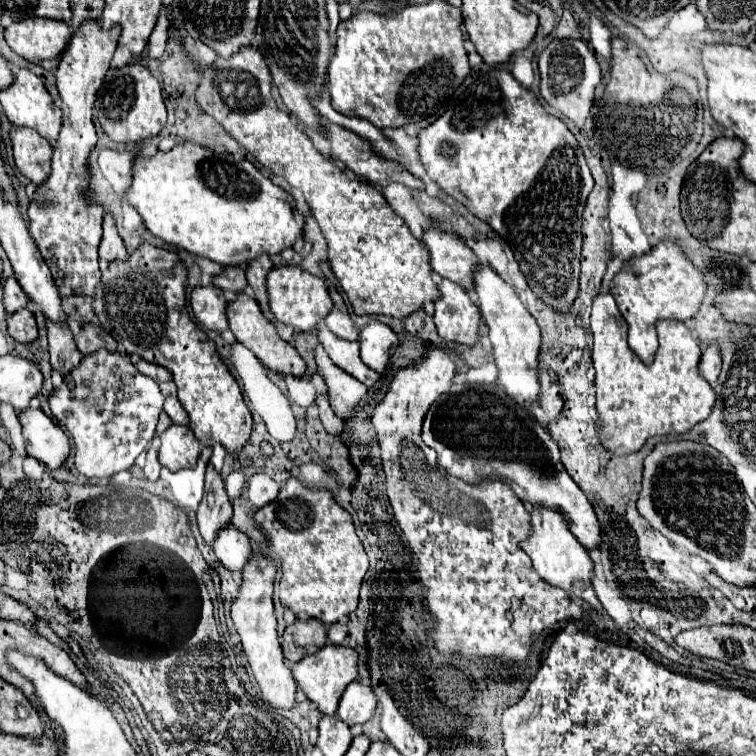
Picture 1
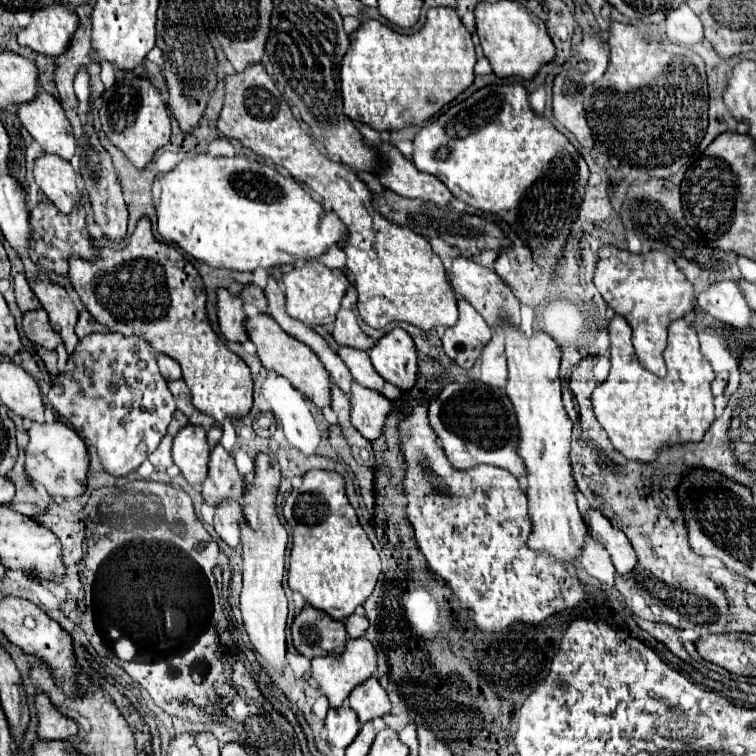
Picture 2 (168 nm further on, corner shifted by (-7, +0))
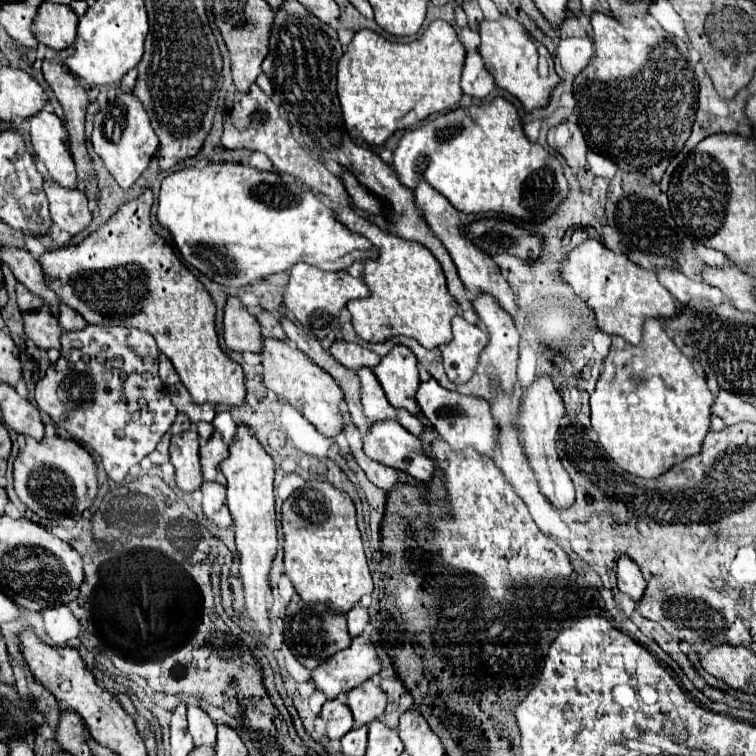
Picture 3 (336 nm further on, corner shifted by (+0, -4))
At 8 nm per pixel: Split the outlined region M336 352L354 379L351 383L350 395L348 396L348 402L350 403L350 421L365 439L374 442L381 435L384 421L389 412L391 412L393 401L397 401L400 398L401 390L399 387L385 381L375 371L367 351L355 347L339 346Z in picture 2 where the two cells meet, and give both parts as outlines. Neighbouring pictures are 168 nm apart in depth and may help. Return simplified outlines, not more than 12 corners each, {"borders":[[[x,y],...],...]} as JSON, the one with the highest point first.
{"borders":[[[339,346],[336,352],[362,387],[379,390],[389,400],[399,387],[375,371],[367,351]],[[351,383],[352,425],[365,439],[381,435],[393,401]]]}

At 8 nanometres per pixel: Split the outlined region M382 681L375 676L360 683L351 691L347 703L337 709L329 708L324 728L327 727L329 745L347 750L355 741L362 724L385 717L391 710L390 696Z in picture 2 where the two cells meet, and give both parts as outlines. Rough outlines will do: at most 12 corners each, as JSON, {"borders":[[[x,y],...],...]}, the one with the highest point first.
{"borders":[[[372,676],[357,685],[347,704],[362,724],[385,717],[390,696]],[[347,703],[329,708],[329,745],[347,750],[362,723]]]}

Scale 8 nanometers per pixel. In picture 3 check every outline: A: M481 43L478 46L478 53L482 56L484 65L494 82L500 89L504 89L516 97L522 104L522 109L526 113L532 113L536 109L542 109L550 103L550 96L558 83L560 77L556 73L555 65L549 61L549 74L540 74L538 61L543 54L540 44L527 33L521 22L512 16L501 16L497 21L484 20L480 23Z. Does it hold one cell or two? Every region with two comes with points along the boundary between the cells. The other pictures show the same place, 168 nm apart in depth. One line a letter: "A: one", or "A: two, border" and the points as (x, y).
A: one

